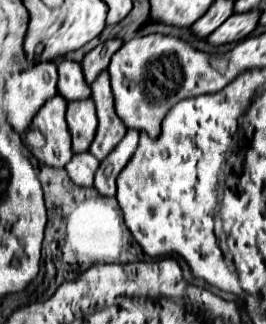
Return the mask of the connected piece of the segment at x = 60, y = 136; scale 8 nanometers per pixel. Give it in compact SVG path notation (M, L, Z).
M56 94L38 110L38 114L32 120L32 126L36 126L46 138L46 144L42 148L34 148L32 154L42 164L52 168L64 168L72 158L72 142L64 114L66 100L60 94Z

